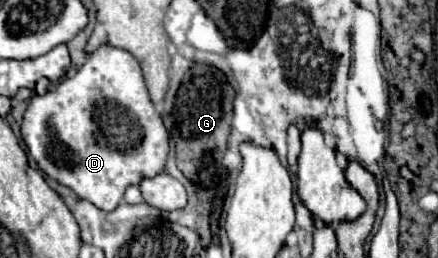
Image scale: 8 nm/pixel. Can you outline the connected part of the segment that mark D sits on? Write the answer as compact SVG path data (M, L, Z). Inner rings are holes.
M109 44L99 46L75 76L61 80L45 96L31 98L21 122L21 136L41 172L101 210L119 206L127 186L157 176L169 152L167 132L149 100L139 62L127 50ZM109 108L129 116L129 124L137 128L137 140L129 148L113 148L101 136L101 124L105 124L101 116Z

